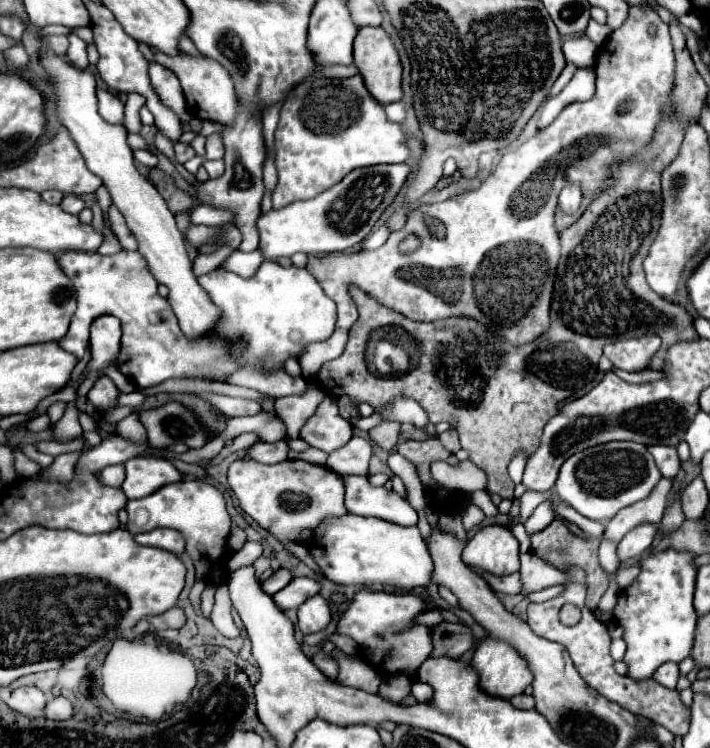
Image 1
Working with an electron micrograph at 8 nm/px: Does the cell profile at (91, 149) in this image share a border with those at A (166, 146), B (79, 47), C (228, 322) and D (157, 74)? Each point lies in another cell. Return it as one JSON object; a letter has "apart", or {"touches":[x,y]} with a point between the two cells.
{"A":"apart","B":{"touches":[73,64]},"C":{"touches":[177,317]},"D":"apart"}

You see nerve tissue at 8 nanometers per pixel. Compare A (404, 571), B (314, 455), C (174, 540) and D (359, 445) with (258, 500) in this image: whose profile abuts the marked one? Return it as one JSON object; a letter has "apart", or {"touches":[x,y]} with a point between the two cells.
{"A":{"touches":[331,517]},"B":{"touches":[307,461]},"C":"apart","D":{"touches":[333,471]}}

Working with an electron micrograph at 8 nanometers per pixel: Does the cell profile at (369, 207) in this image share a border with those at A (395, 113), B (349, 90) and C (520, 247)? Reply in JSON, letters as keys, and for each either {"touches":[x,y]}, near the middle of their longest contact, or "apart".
{"A":"apart","B":{"touches":[337,182]},"C":{"touches":[333,252]}}

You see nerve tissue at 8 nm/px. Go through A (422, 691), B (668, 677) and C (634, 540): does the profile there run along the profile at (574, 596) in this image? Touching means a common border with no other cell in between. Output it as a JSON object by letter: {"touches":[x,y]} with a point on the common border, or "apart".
{"A":"apart","B":{"touches":[661,684]},"C":"apart"}

